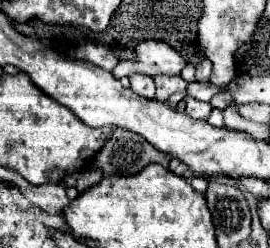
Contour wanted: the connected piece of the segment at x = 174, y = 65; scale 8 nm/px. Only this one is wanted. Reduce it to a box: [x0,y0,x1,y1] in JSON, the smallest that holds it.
[113,40,185,78]

